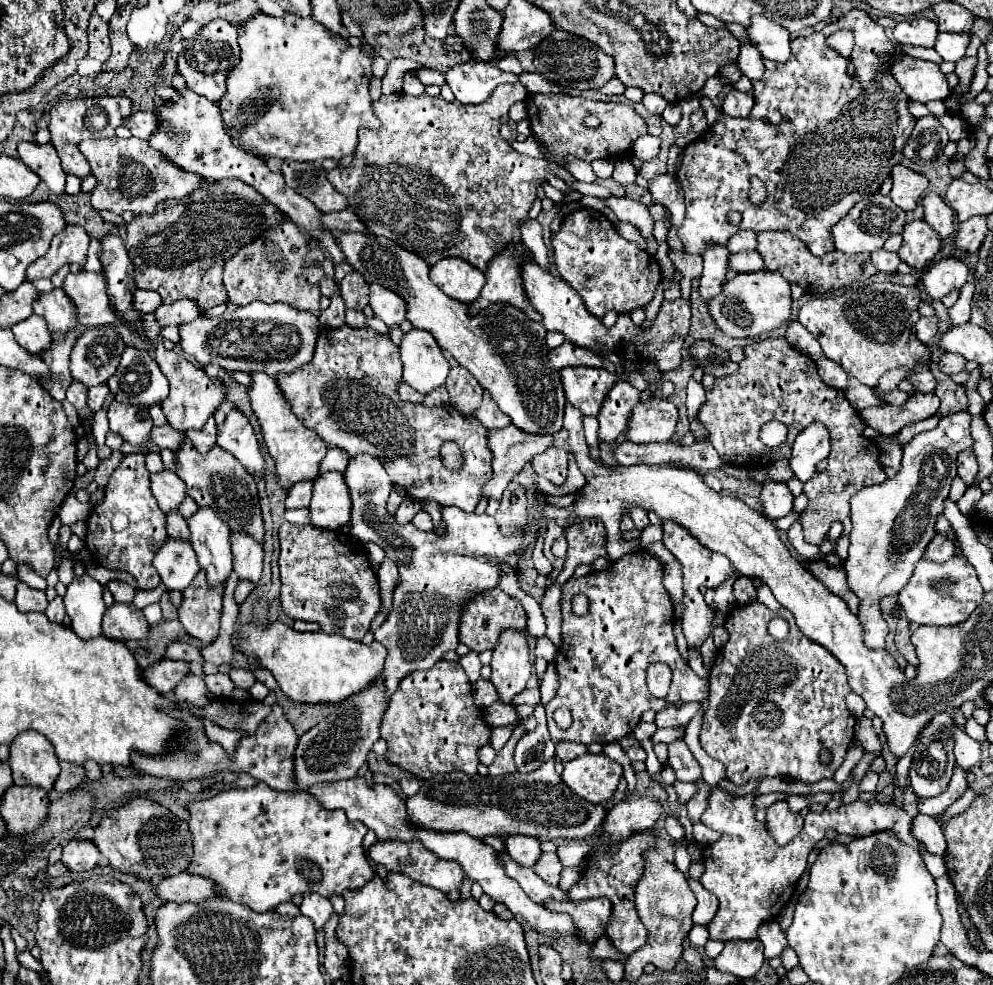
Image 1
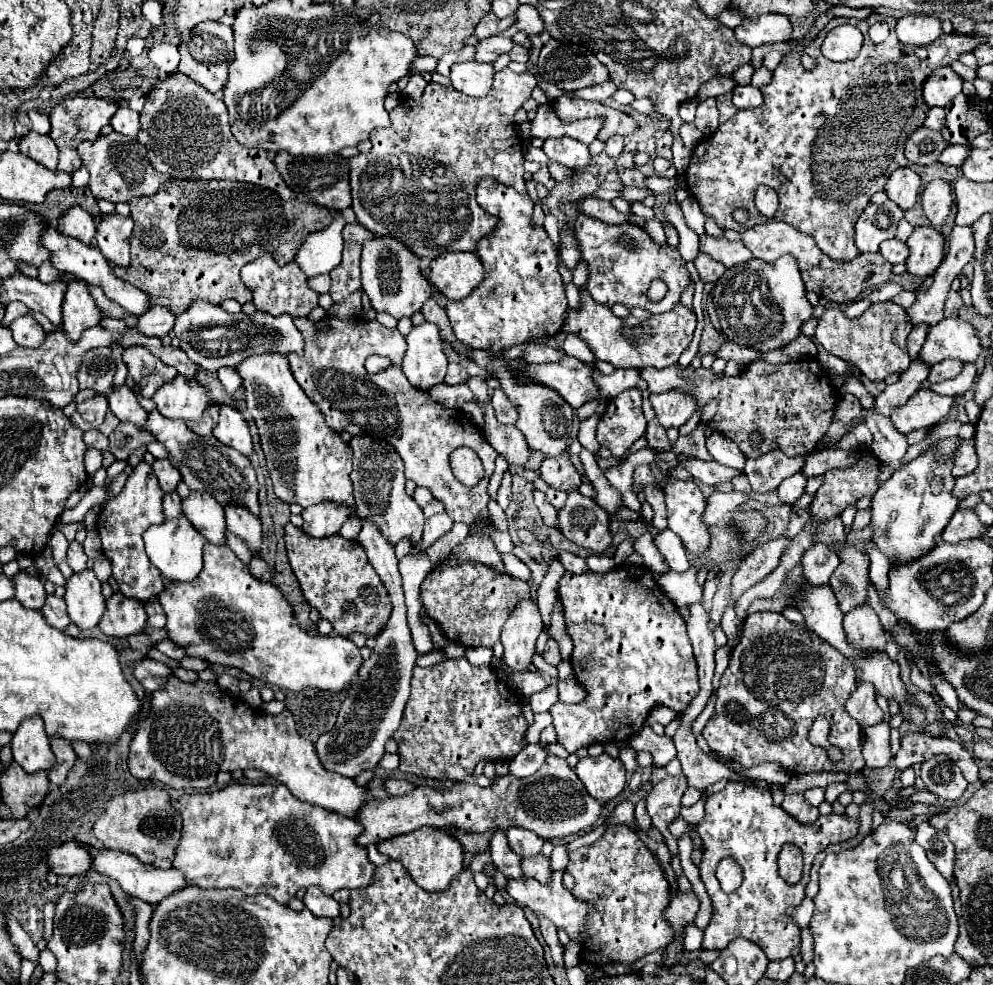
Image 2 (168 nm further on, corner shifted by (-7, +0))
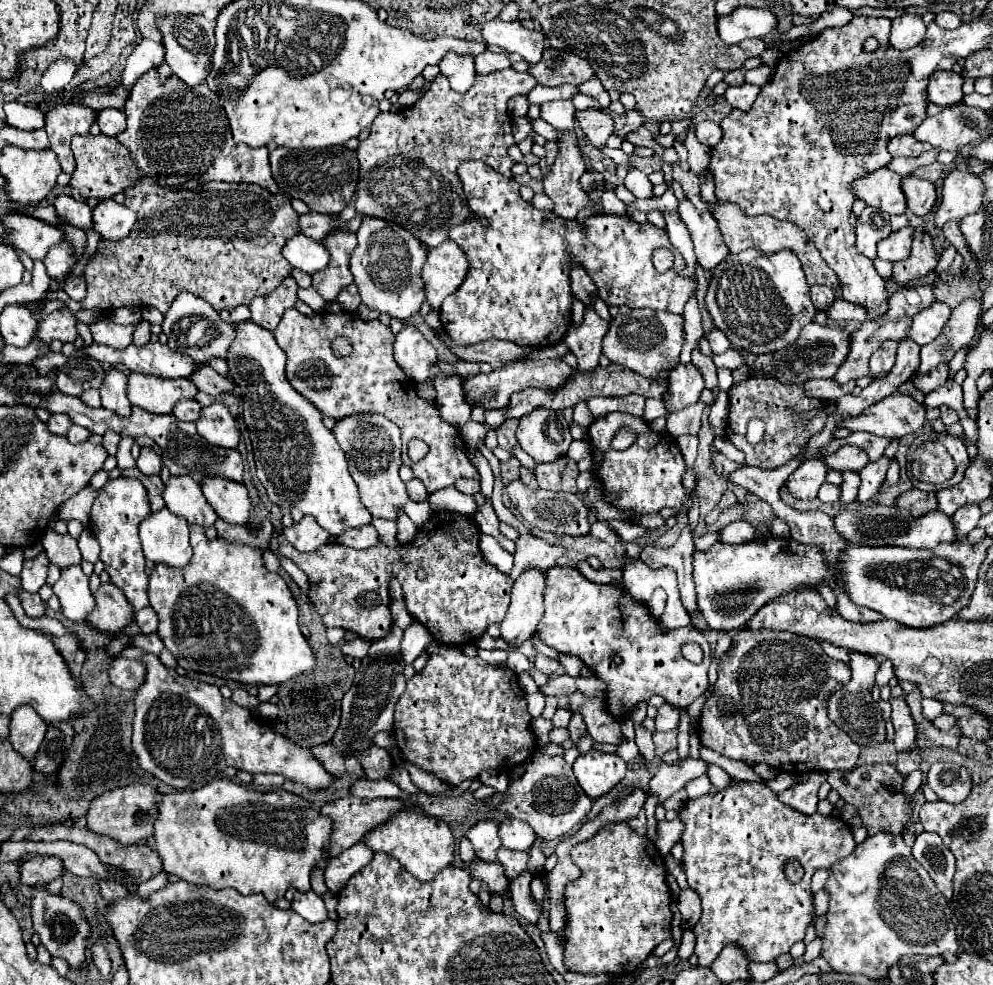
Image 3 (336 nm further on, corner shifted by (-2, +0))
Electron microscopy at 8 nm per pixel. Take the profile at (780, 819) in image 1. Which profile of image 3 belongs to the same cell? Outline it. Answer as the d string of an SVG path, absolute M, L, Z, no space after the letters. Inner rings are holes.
M813 771L807 781L803 783L797 783L793 787L789 787L787 791L779 793L779 801L789 805L791 809L803 813L803 815L813 815L817 811L817 791L819 791L819 785L827 779L827 773L817 773Z

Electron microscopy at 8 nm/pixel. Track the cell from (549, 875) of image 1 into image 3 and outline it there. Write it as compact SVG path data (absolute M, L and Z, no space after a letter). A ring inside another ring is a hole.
M499 849L497 853L497 861L505 867L505 873L509 875L509 879L519 877L521 873L527 871L527 863L529 863L529 853L525 851L509 851L509 849Z

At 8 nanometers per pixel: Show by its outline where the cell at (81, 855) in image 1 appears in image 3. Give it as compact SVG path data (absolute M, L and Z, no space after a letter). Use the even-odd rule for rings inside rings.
M33 855L25 863L21 863L21 881L27 885L49 883L49 881L61 877L63 871L65 871L65 867L63 867L61 859Z

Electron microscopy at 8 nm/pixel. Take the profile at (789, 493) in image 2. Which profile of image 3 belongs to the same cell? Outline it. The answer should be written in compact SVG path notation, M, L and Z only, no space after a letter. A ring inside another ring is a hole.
M817 459L817 461L805 461L785 481L787 493L793 495L795 499L801 499L801 501L815 499L819 487L825 483L827 471L829 469L825 469L825 463L821 459Z

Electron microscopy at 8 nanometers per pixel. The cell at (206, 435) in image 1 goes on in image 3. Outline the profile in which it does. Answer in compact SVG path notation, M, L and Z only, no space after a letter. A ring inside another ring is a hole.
M183 399L181 403L177 403L177 407L173 409L173 415L181 421L189 421L195 423L201 417L201 403L195 399Z

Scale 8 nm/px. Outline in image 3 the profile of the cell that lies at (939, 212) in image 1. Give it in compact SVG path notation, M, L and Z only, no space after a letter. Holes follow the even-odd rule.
M913 175L903 177L903 191L905 191L905 197L907 197L907 207L917 217L925 217L933 209L935 201L937 201L935 185L931 181L917 179Z

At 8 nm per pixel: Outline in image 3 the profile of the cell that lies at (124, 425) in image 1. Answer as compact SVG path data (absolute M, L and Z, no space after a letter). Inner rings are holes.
M113 369L105 373L105 387L101 387L101 405L115 411L119 417L131 415L131 401L127 399L127 375Z

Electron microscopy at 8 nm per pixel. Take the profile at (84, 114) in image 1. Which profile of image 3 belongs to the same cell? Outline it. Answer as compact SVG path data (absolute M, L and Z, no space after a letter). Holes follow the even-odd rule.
M57 105L45 113L45 131L49 135L51 151L57 153L61 169L73 173L75 159L71 153L73 135L89 135L91 125L97 121L97 111L83 105Z

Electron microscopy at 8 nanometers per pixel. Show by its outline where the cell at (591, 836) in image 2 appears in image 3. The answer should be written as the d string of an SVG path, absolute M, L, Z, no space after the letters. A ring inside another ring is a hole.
M475 861L469 865L469 873L487 883L487 887L493 891L493 893L499 893L499 895L507 895L509 891L509 879L505 877L505 869L501 867L501 863L485 863L485 861Z

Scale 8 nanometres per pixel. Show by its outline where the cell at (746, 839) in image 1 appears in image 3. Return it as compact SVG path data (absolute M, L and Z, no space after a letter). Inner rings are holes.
M739 781L721 789L719 793L703 795L693 803L685 803L679 811L685 831L681 843L685 847L683 855L683 871L687 875L687 883L701 895L701 919L693 927L697 945L695 955L699 957L699 965L709 967L717 953L729 945L737 943L745 949L749 961L775 961L779 955L789 953L791 945L803 941L805 927L813 917L813 895L811 895L811 875L821 867L831 867L835 861L847 857L855 849L855 839L851 827L845 825L837 815L823 817L821 813L803 815L795 809L783 805L777 795L761 785L751 781ZM787 859L799 859L805 869L805 875L799 883L789 883L783 875L783 865Z

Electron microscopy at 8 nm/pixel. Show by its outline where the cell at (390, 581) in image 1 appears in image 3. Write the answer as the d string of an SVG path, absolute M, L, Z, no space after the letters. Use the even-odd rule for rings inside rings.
M399 515L397 519L397 541L407 545L415 539L417 535L417 527L413 527L413 521L407 515Z

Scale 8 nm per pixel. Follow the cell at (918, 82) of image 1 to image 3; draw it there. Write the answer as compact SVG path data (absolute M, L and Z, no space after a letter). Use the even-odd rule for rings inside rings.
M935 71L929 77L929 101L941 107L949 107L953 103L959 103L963 99L963 77L955 71Z

